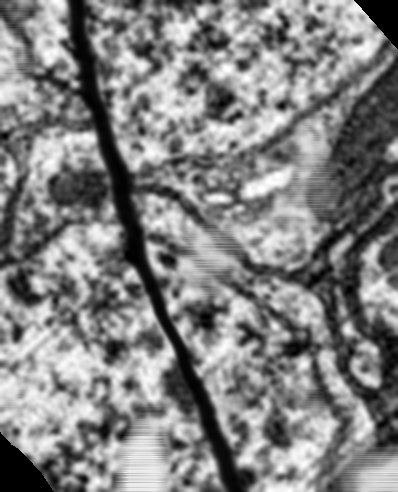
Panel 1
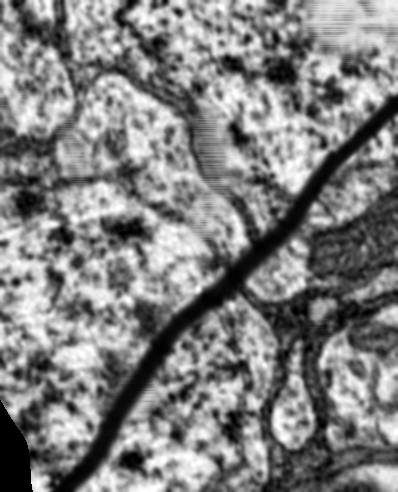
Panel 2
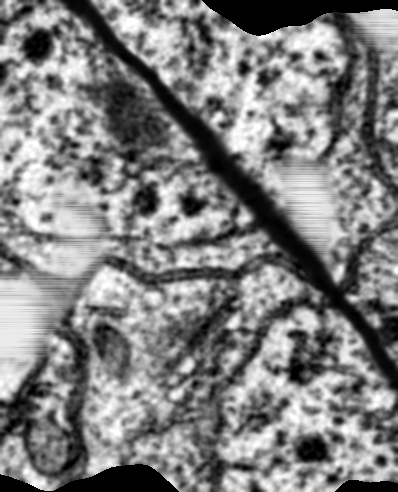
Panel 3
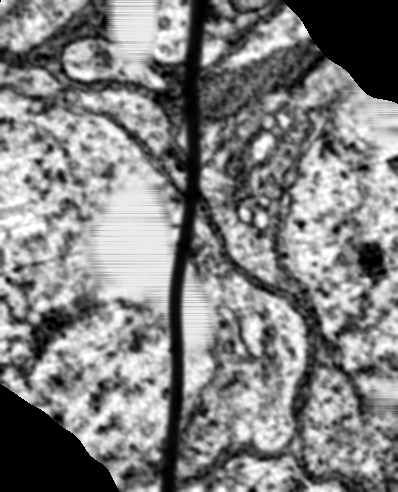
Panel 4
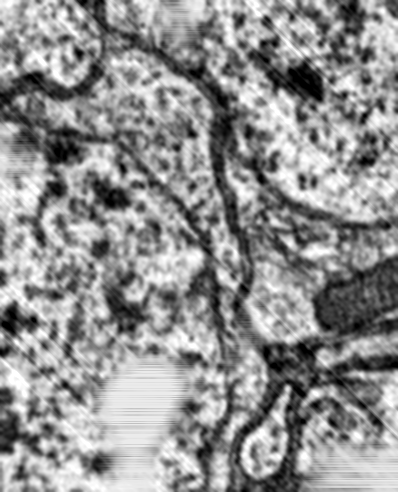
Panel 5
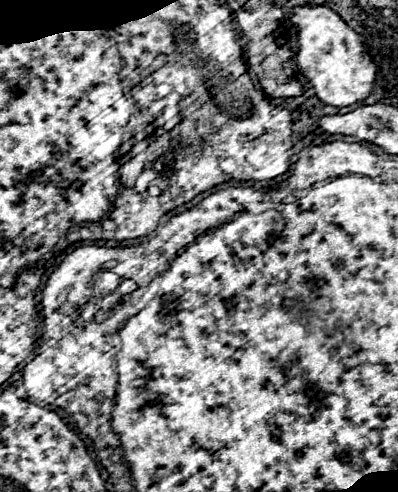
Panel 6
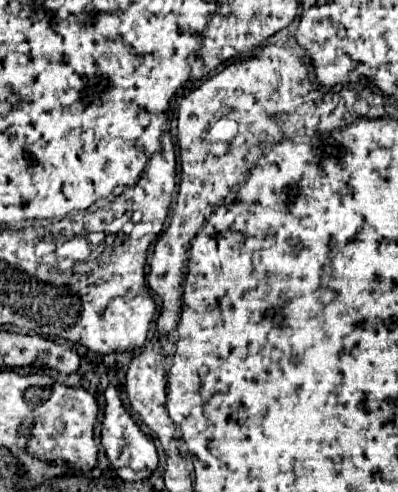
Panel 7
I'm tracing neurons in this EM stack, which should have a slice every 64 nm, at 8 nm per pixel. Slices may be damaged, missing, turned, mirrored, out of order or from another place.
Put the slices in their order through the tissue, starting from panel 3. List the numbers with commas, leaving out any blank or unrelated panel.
3, 6, 4, 7, 5, 2, 1

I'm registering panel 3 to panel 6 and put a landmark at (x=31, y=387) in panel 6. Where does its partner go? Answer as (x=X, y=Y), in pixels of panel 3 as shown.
(x=391, y=205)

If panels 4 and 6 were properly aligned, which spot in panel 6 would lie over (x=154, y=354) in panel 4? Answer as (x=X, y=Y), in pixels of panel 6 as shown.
(x=207, y=371)

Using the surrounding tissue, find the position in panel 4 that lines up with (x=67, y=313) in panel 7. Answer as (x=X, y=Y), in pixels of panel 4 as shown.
(x=209, y=102)

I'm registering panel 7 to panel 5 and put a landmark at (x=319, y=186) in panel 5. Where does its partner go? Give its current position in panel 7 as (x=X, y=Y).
(x=78, y=186)

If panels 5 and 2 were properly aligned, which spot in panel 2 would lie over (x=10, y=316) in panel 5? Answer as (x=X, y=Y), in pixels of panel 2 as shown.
(x=41, y=366)

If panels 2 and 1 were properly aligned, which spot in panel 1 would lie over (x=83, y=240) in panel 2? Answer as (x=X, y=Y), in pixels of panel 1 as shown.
(x=86, y=285)

